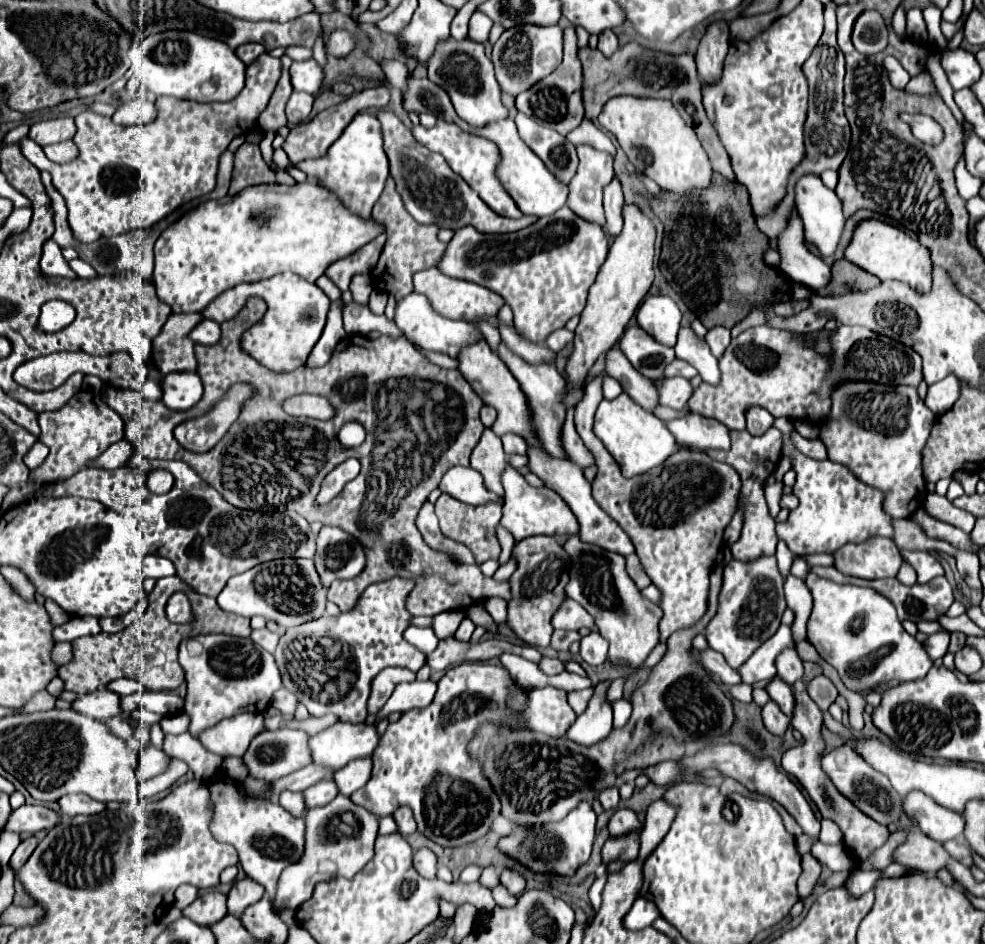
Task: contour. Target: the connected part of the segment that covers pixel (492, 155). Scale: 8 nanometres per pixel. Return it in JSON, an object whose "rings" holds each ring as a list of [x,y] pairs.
{"rings":[[[438,119],[438,123],[434,127],[422,127],[422,125],[414,125],[412,127],[412,135],[414,139],[424,145],[426,149],[434,151],[434,153],[440,153],[446,163],[452,167],[454,173],[458,173],[478,195],[480,199],[492,209],[496,211],[498,215],[502,217],[512,217],[512,219],[518,219],[522,215],[522,211],[516,207],[514,199],[508,195],[508,191],[500,185],[500,179],[496,175],[496,169],[500,165],[500,149],[498,145],[494,145],[490,139],[484,139],[484,137],[476,137],[476,135],[470,135],[470,133],[464,133],[458,125],[454,123],[448,123],[444,119]]]}

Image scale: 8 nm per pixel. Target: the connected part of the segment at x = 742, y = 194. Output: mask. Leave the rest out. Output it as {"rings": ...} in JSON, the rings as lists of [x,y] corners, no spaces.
{"rings":[[[716,173],[712,179],[712,189],[704,189],[704,193],[690,193],[686,197],[666,191],[660,199],[652,201],[652,211],[664,223],[660,269],[672,289],[680,293],[686,305],[692,307],[694,315],[702,321],[706,329],[732,329],[758,305],[770,305],[792,299],[788,279],[764,261],[764,253],[770,249],[770,241],[756,227],[756,219],[750,207],[750,195],[744,185],[730,183]]]}

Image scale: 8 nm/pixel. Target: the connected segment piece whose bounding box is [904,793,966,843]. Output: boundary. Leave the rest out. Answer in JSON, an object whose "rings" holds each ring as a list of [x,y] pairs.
{"rings":[[[908,793],[904,799],[904,811],[912,813],[918,819],[920,831],[938,843],[946,843],[964,833],[964,817],[936,805],[930,797],[924,797],[924,793]]]}

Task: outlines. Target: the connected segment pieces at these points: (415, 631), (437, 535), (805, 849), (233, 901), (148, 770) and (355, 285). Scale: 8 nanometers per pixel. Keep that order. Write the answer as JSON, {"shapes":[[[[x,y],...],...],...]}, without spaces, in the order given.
{"shapes":[[[[410,625],[404,631],[404,639],[414,645],[418,651],[422,651],[426,657],[438,647],[438,637],[432,633],[430,627],[414,627]]],[[[424,503],[420,513],[418,513],[418,519],[416,519],[416,527],[420,529],[420,533],[424,535],[424,541],[428,541],[428,545],[432,545],[434,549],[440,549],[440,551],[452,551],[458,555],[458,559],[462,563],[474,563],[474,555],[472,551],[460,543],[460,541],[454,541],[450,537],[446,537],[438,525],[438,517],[434,513],[434,505],[432,503]]],[[[802,833],[802,835],[796,839],[796,849],[798,849],[798,853],[800,853],[800,855],[808,855],[810,849],[812,849],[812,845],[814,845],[816,841],[818,841],[818,837],[810,837],[810,835]]],[[[242,879],[242,881],[236,881],[228,893],[228,901],[226,901],[226,907],[228,907],[228,913],[234,915],[236,919],[242,917],[242,913],[254,905],[256,901],[260,901],[264,897],[264,887],[262,885],[256,885],[256,881],[252,879]]],[[[152,743],[144,745],[144,749],[142,749],[142,753],[140,753],[140,765],[138,765],[138,771],[136,771],[136,775],[138,775],[140,781],[164,773],[164,769],[170,765],[170,757],[168,757],[168,755],[162,753],[160,759],[152,759],[152,755],[154,755],[154,757],[158,755],[156,749],[152,747]]],[[[356,275],[350,283],[350,291],[352,291],[352,297],[354,301],[358,303],[368,303],[368,297],[372,293],[372,283],[370,283],[370,277],[368,275]]]]}

